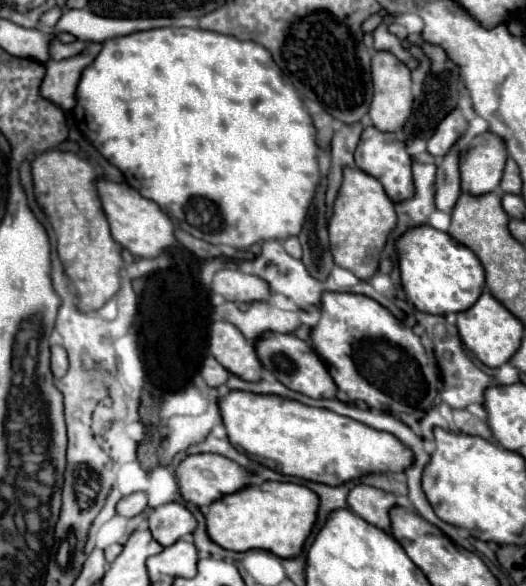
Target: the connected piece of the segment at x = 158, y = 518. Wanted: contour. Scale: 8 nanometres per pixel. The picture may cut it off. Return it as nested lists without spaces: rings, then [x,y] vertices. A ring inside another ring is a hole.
[[[165,503],[161,507],[145,511],[145,515],[153,539],[163,547],[191,535],[197,525],[195,517],[181,503]]]

